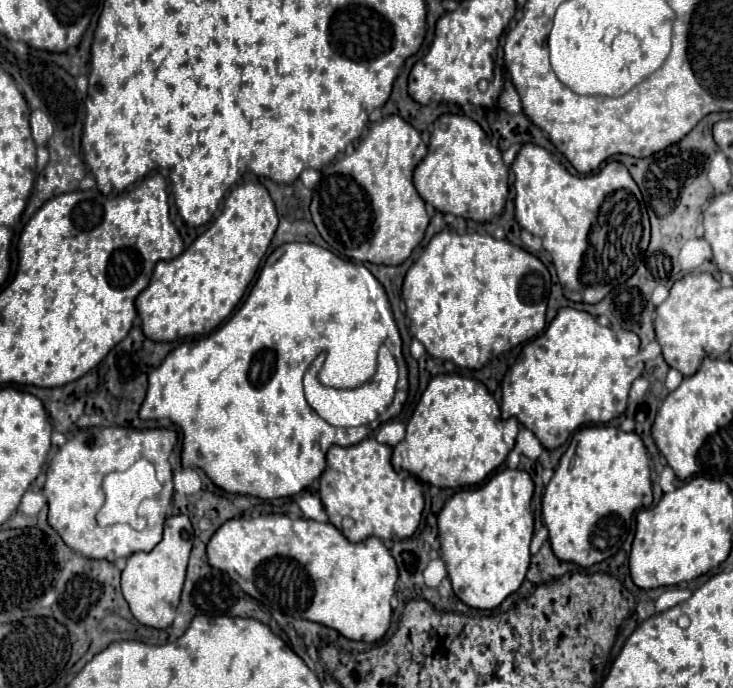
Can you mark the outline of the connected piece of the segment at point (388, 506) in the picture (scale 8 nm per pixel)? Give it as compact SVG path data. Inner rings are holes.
M366 438L354 446L332 446L326 454L326 470L320 474L320 500L330 522L342 530L342 518L350 516L354 526L342 530L350 542L362 542L368 536L396 540L412 536L420 525L424 495L420 481L410 475L400 478L390 464L392 448L374 438Z

